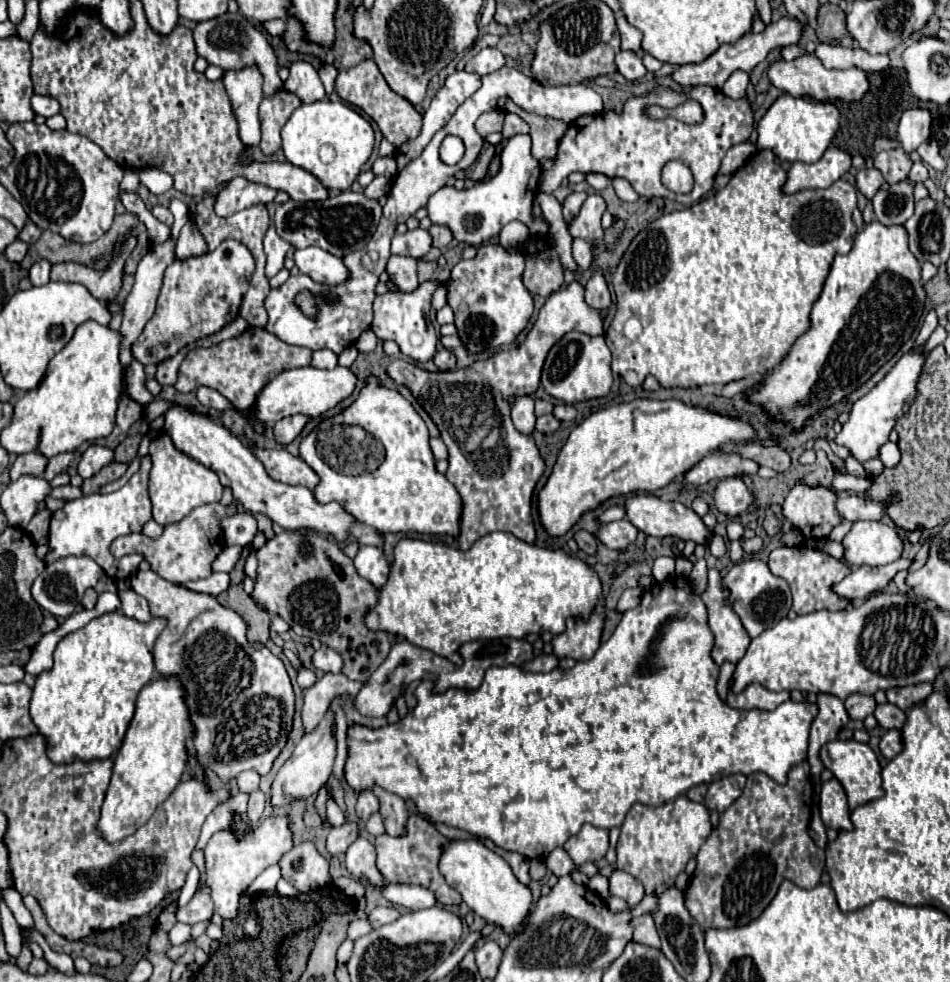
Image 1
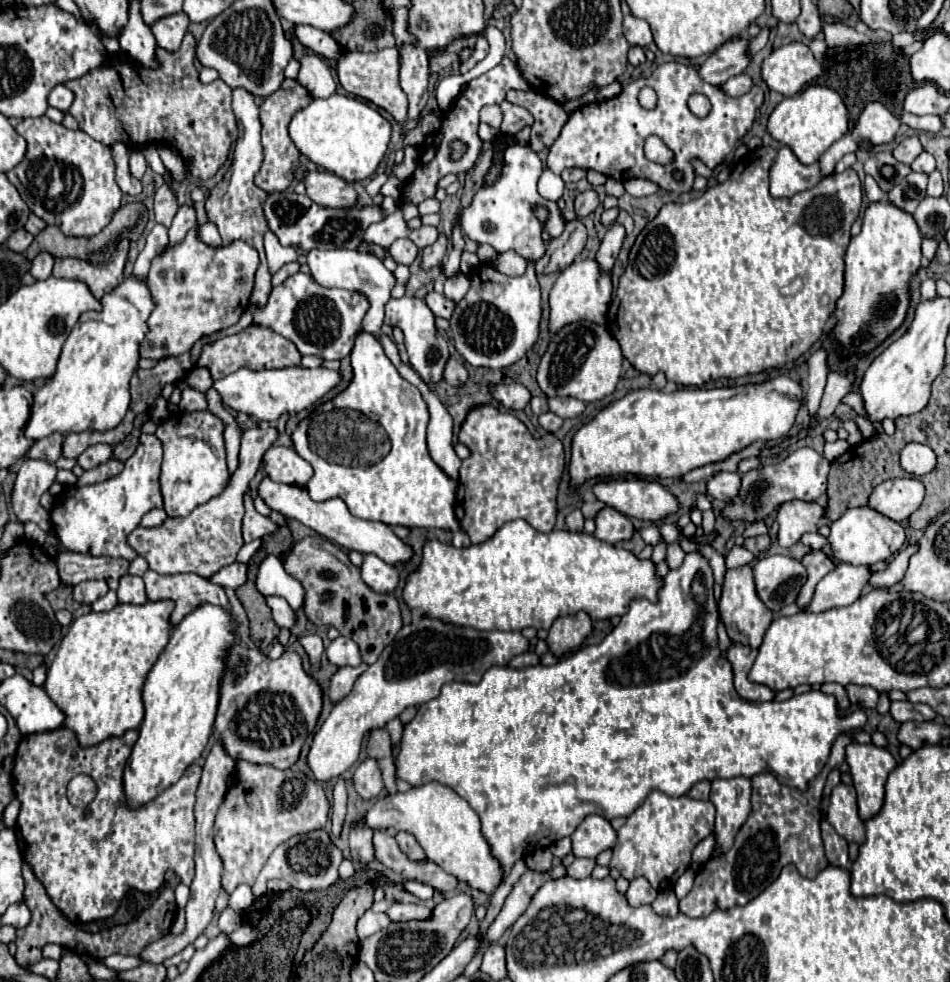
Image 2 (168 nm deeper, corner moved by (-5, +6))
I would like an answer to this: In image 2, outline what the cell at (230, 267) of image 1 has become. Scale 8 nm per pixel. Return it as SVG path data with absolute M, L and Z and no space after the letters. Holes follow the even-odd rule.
M197 226L177 246L169 246L155 256L149 270L155 310L147 320L149 332L141 342L141 358L163 360L185 354L199 338L233 326L249 306L257 266L257 250L247 242L237 240L229 246L213 248L197 238Z

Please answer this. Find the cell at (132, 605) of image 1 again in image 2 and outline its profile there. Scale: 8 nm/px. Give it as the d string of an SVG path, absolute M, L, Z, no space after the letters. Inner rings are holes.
M131 574L121 576L117 598L123 604L145 604L147 596L145 596L145 586L143 586L141 576L131 576Z

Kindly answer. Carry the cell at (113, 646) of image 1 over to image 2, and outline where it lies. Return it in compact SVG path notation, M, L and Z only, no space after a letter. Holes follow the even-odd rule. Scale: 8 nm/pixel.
M149 600L139 606L117 604L109 612L89 612L71 624L67 636L57 648L57 656L47 672L43 688L49 698L65 712L65 726L77 734L81 746L95 746L107 738L123 736L123 732L139 728L145 714L141 690L151 666L157 662L159 654L169 642L169 616L173 612L173 606L173 600Z

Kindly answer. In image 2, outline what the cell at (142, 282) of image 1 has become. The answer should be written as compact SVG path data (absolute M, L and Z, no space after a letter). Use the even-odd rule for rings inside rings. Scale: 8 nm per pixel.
M183 204L179 206L173 224L169 228L169 244L177 244L185 238L185 234L195 226L197 216L195 216L195 206L193 204Z

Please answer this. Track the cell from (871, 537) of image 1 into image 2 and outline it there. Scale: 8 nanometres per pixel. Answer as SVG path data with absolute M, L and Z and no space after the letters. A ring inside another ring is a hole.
M865 506L847 508L835 522L831 522L829 528L831 528L831 532L829 532L827 540L831 546L833 558L837 558L839 562L845 562L845 564L853 564L853 566L873 566L877 562L889 560L905 544L905 530L901 524L897 524L895 520L879 514L873 508L865 508Z

